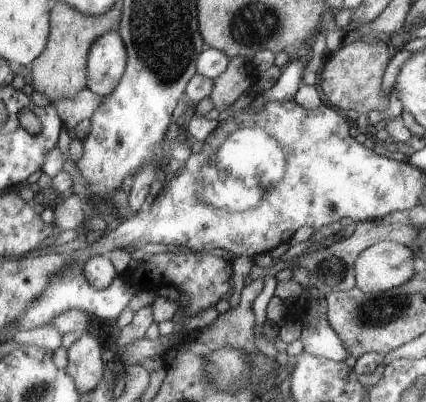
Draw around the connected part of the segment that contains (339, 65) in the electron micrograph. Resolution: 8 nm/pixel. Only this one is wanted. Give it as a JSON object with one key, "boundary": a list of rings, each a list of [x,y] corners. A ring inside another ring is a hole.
{"boundary":[[[366,38],[357,39],[343,45],[330,54],[321,67],[314,67],[314,81],[324,97],[324,102],[342,111],[354,111],[360,114],[369,111],[386,111],[389,97],[383,92],[383,75],[390,63],[393,50],[390,44],[378,41],[371,43]]]}

